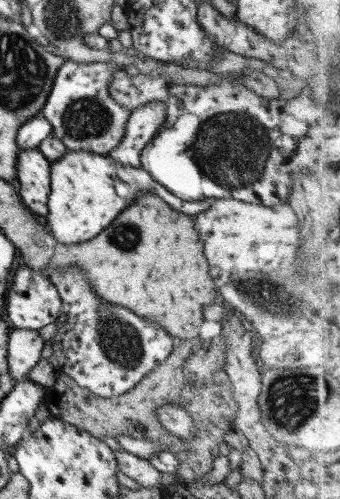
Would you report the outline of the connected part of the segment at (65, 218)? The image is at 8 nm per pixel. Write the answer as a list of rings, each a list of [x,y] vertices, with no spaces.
[[[66,150],[65,154],[50,163],[50,185],[46,200],[46,223],[52,237],[60,244],[73,245],[89,241],[97,236],[113,218],[137,195],[152,192],[173,210],[193,217],[208,209],[209,200],[185,201],[177,198],[165,187],[157,184],[140,166],[125,166],[105,154],[88,150]]]

